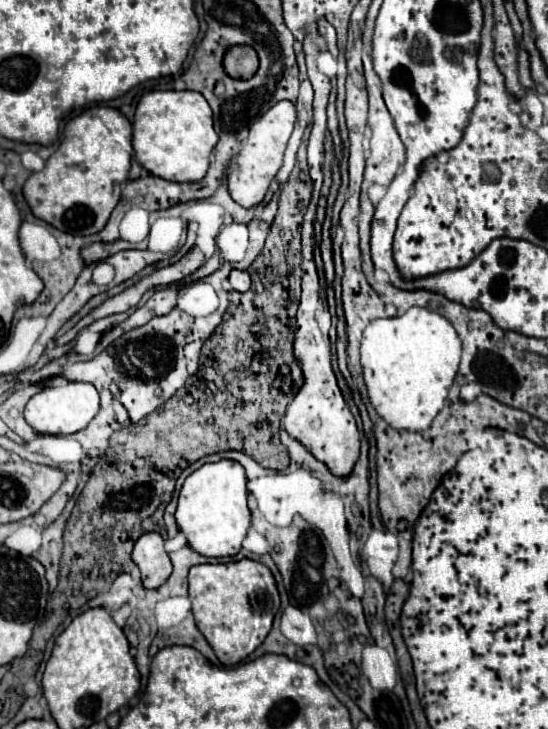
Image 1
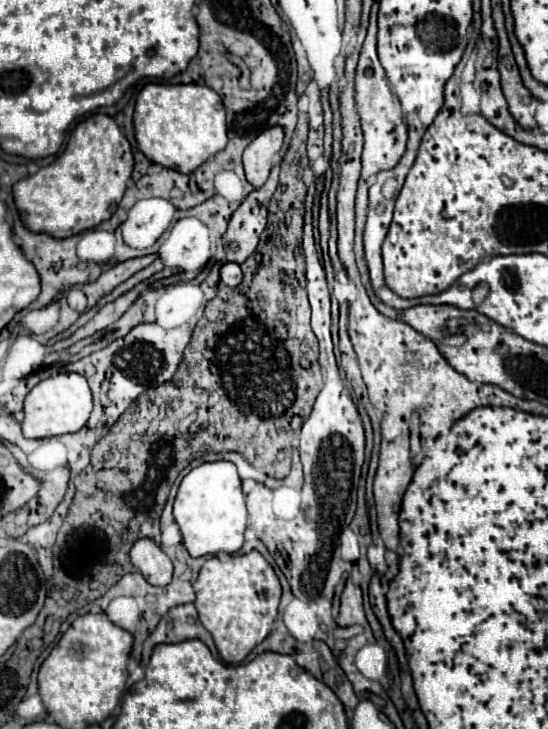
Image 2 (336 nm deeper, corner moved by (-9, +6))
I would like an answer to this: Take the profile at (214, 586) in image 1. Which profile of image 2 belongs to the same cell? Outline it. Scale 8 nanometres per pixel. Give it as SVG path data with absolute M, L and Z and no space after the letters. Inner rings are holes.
M257 550L243 556L235 554L233 558L221 554L211 556L203 564L193 588L197 594L195 608L199 612L199 620L211 632L223 662L243 662L245 656L271 632L277 618L281 584L275 570Z

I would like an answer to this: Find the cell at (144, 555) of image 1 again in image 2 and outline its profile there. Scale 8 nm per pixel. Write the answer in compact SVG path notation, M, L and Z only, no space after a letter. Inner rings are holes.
M139 538L131 546L131 564L143 574L143 578L153 586L167 586L171 582L173 564L169 556L151 540Z

